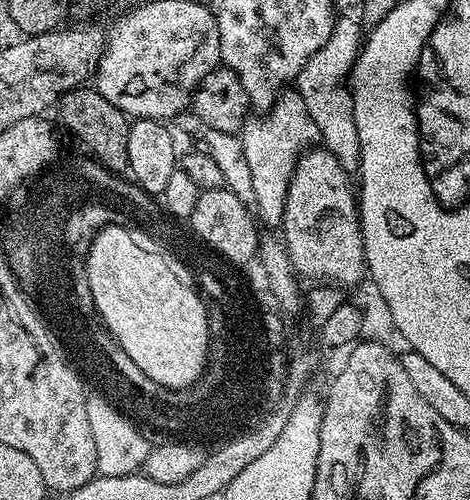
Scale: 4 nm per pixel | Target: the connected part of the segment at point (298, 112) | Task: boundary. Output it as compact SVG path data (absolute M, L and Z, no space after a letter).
M287 87L281 90L274 100L274 106L265 110L261 117L262 121L247 120L240 136L252 175L252 188L255 192L253 208L259 218L278 219L286 206L288 187L300 154L307 147L317 146L320 140L316 123L308 115L307 104L297 88Z

